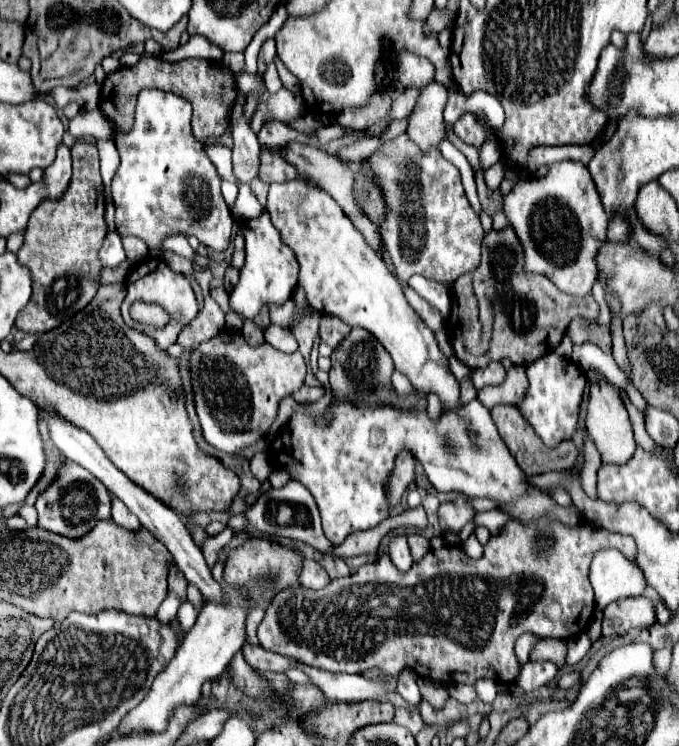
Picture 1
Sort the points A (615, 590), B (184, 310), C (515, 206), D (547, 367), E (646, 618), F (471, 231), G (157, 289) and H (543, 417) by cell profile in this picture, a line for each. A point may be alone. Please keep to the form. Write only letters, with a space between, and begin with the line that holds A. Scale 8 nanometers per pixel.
A
B G
C
D H
E
F

